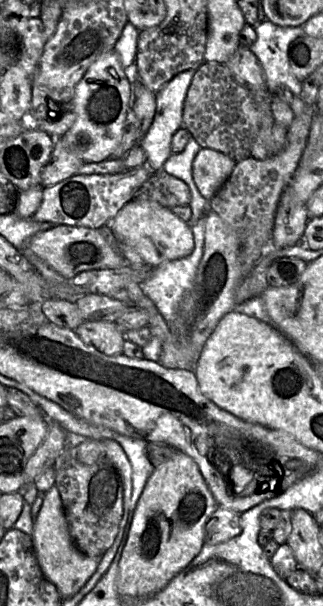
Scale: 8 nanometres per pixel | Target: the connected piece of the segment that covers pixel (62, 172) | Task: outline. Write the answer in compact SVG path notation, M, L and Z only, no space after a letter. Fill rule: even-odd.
M61 137L56 138L50 160L41 172L41 187L53 186L76 175L83 164L75 150L64 145Z

